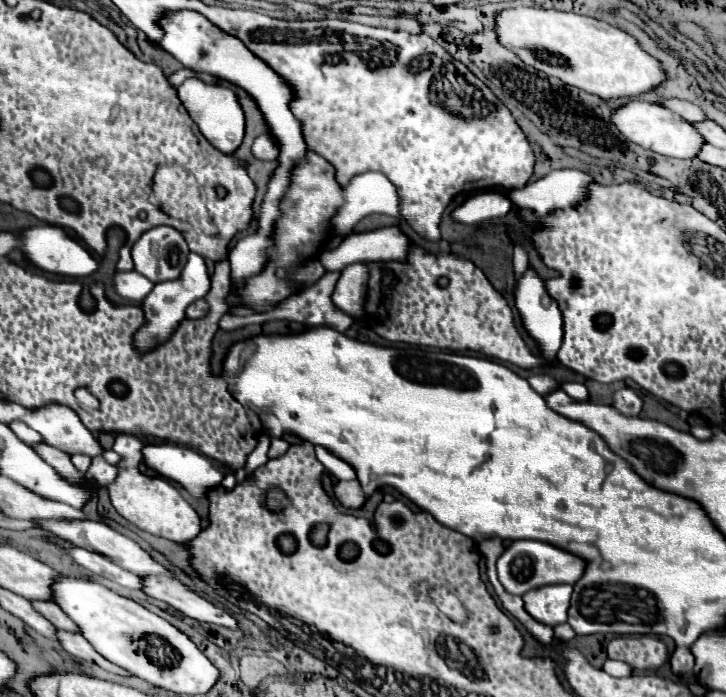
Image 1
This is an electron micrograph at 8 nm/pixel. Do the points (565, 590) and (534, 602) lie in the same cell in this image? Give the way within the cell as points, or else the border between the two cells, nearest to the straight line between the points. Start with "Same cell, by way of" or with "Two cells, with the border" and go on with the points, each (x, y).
Same cell, by way of (543, 591)

